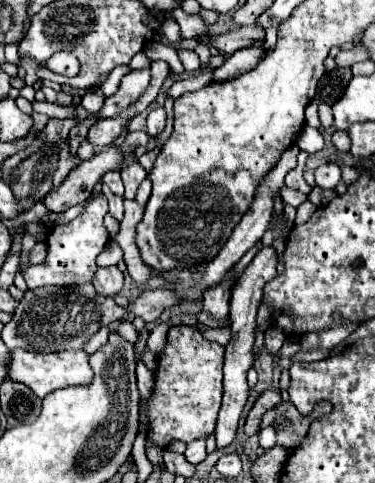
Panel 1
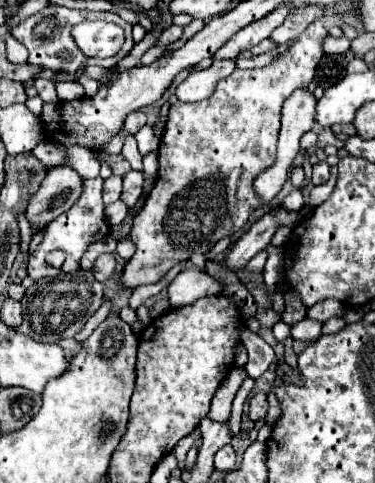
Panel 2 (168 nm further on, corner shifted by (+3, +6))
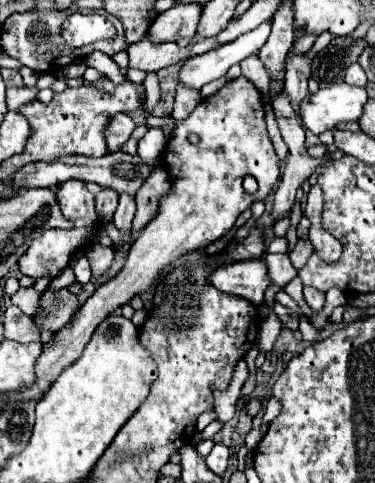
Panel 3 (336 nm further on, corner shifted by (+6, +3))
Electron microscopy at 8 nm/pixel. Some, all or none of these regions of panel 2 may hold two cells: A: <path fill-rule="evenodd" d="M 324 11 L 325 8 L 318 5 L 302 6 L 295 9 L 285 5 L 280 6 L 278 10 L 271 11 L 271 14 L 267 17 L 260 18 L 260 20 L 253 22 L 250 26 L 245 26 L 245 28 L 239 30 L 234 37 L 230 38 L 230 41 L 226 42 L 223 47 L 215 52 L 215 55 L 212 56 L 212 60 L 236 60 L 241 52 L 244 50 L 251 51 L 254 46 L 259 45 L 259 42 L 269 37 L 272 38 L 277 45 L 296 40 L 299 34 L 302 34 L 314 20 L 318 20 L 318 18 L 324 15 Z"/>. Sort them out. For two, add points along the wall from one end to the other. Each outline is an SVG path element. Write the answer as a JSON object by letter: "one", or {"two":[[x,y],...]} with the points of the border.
{"A":{"two":[[291,8],[283,21],[270,34],[270,37]]}}

